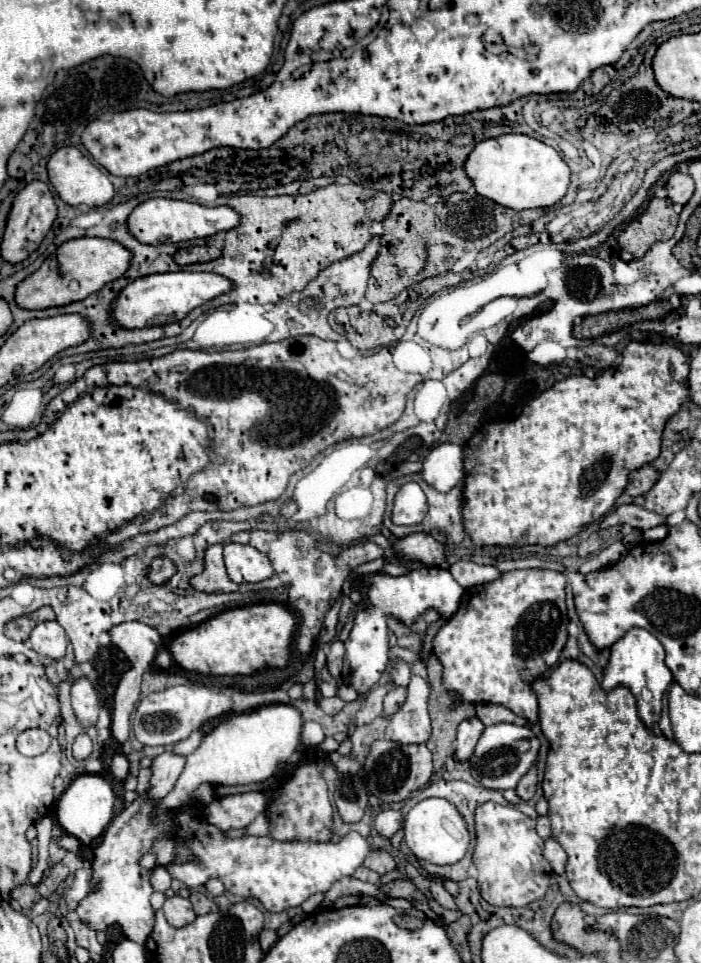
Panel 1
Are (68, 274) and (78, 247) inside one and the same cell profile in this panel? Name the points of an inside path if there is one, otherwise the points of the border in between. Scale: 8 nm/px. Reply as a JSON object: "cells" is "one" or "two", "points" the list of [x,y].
{"cells":"one","points":[[83,265]]}

